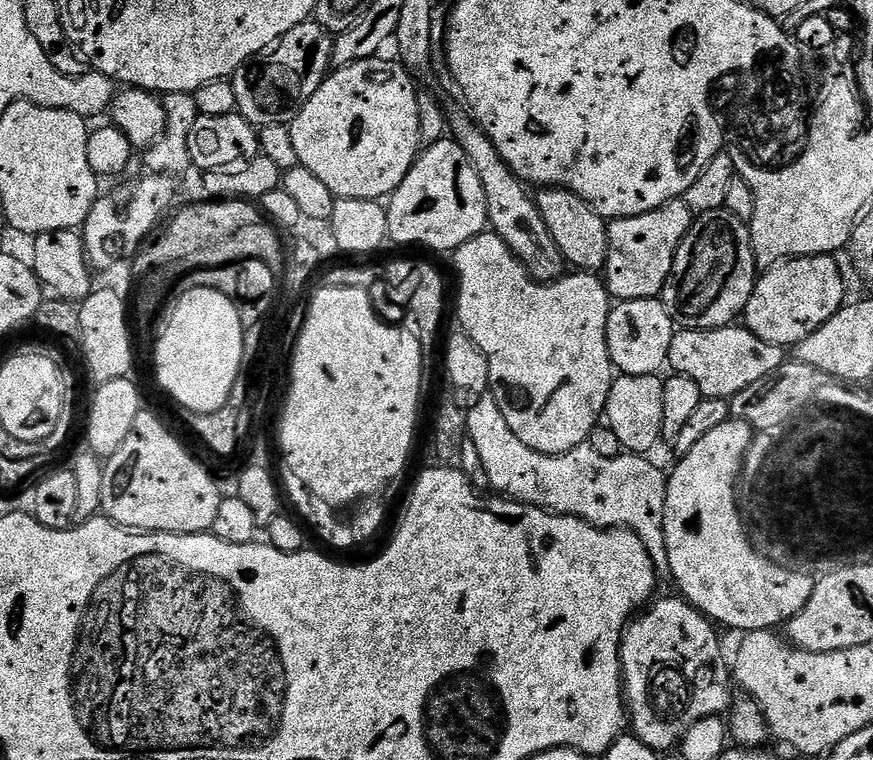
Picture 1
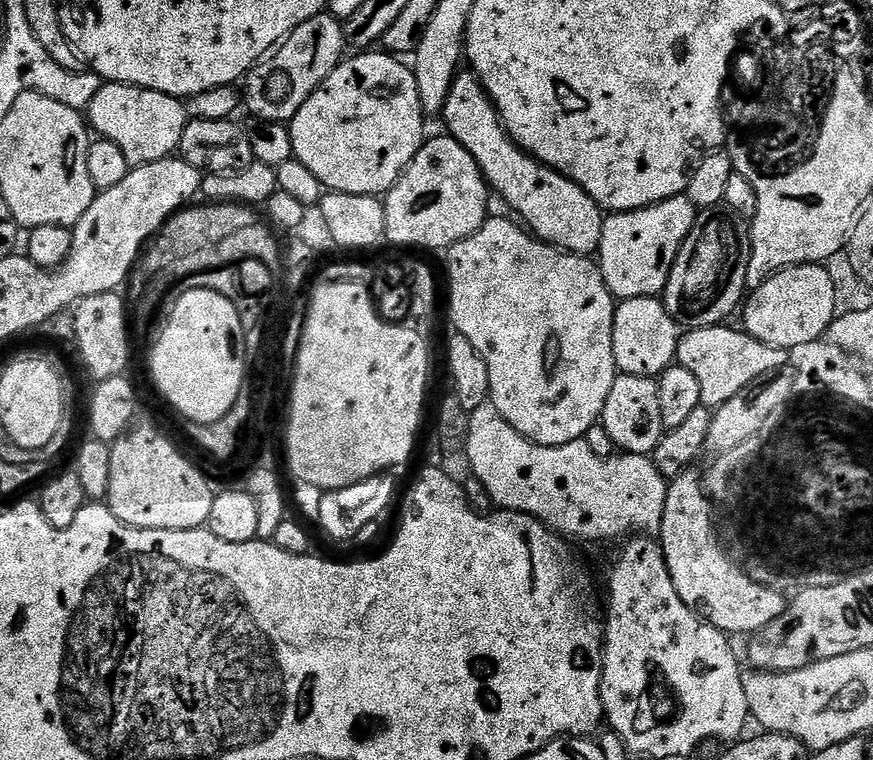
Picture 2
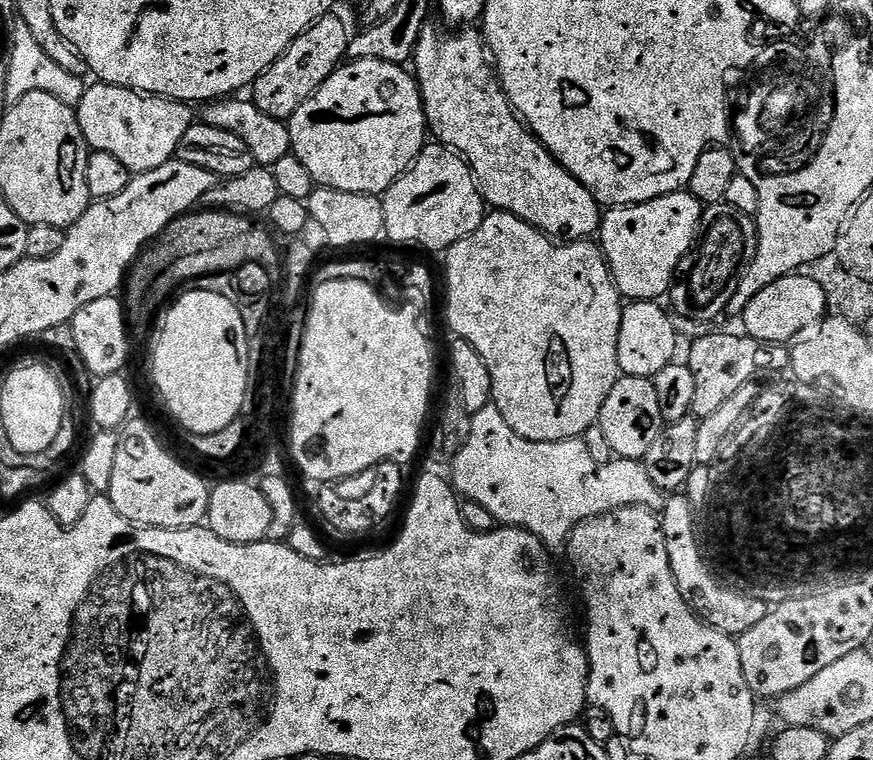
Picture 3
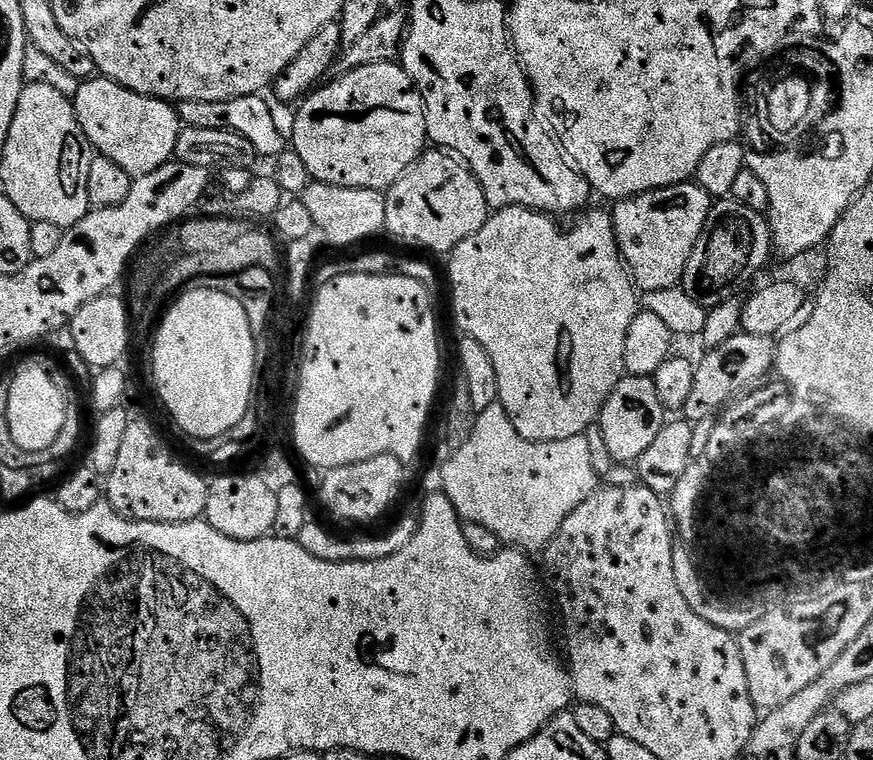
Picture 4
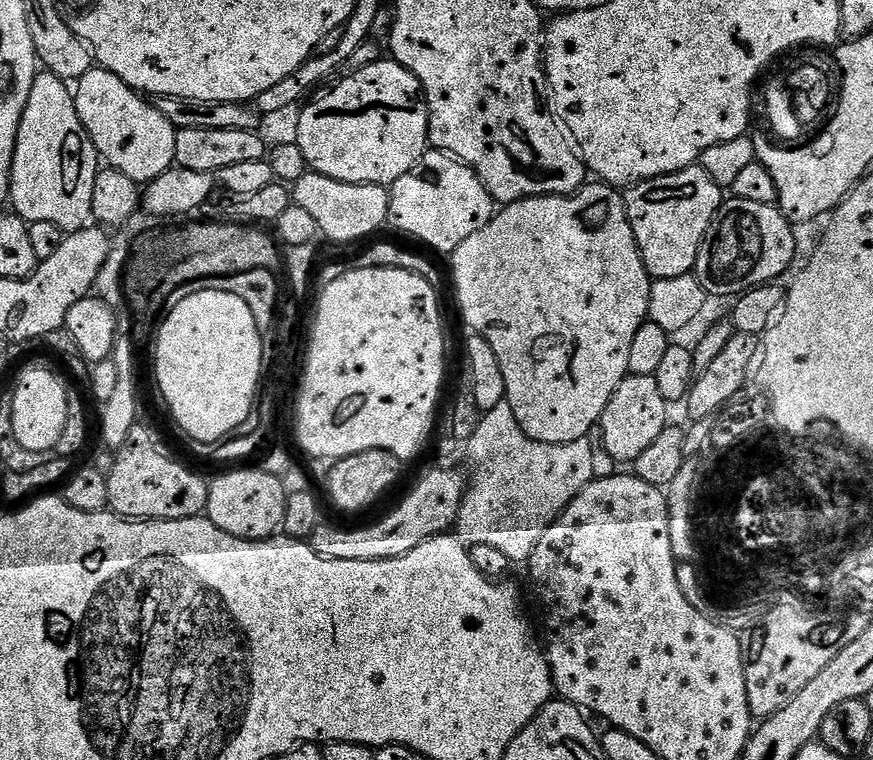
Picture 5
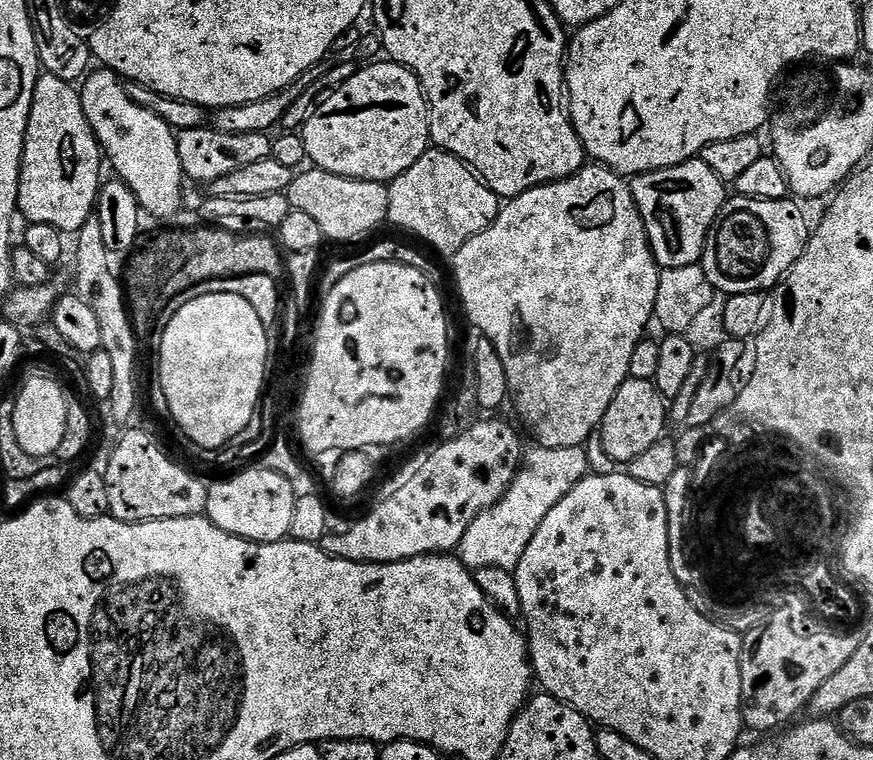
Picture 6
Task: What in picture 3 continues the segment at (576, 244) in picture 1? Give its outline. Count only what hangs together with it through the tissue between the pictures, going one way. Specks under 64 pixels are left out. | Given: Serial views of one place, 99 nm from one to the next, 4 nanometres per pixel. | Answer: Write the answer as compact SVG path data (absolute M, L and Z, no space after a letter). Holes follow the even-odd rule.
M428 26L424 29L414 55L414 75L420 86L420 95L424 98L424 119L431 135L433 132L436 135L433 137L439 143L459 152L467 160L468 167L480 185L485 205L522 218L557 242L595 237L600 231L602 206L592 197L590 190L586 190L586 186L574 178L574 174L567 172L553 158L544 143L516 115L515 108L500 84L500 77L481 33L476 30L456 30L453 36L443 36L432 28Z

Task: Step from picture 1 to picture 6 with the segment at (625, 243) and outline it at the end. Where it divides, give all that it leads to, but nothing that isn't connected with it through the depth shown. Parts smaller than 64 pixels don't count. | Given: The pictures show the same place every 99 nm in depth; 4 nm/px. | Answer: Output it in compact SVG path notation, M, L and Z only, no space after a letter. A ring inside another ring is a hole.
M697 158L687 160L685 164L678 166L670 166L653 172L642 172L638 176L631 177L630 183L634 202L642 214L642 222L646 226L652 253L661 269L700 264L706 246L706 238L726 199L725 181L720 180L718 174L714 174L714 170L710 170L710 166L706 166L704 160Z

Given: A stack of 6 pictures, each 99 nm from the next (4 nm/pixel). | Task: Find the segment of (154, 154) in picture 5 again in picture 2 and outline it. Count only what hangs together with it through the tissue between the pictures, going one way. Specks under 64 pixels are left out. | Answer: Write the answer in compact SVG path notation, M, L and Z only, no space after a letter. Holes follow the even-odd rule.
M108 82L100 87L98 94L94 94L94 98L86 110L86 120L90 125L91 131L97 137L114 142L114 146L119 146L122 149L122 154L126 154L126 162L130 166L151 164L154 159L154 153L152 153L152 112L156 115L157 126L162 131L168 132L164 136L165 142L172 147L172 150L176 150L180 147L180 136L186 130L190 117L198 120L230 120L237 115L235 112L241 111L242 108L242 92L236 86L218 86L214 90L206 90L202 94L191 97L187 103L183 99L174 96L157 95L155 97L156 105L152 108L152 100L154 100L154 94L150 90L136 88L132 84Z

